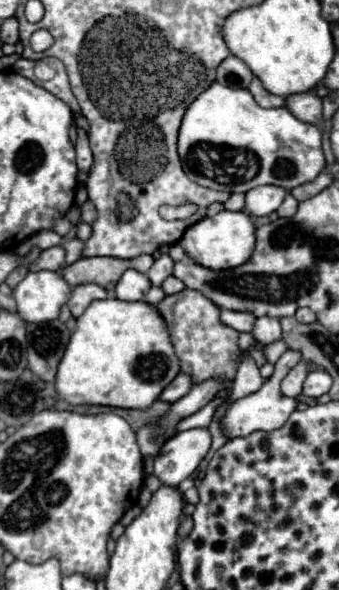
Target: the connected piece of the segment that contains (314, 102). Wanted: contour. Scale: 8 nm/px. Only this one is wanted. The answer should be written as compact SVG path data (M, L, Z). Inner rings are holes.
M306 91L298 95L286 97L286 109L304 123L320 123L322 121L322 99L316 91Z

